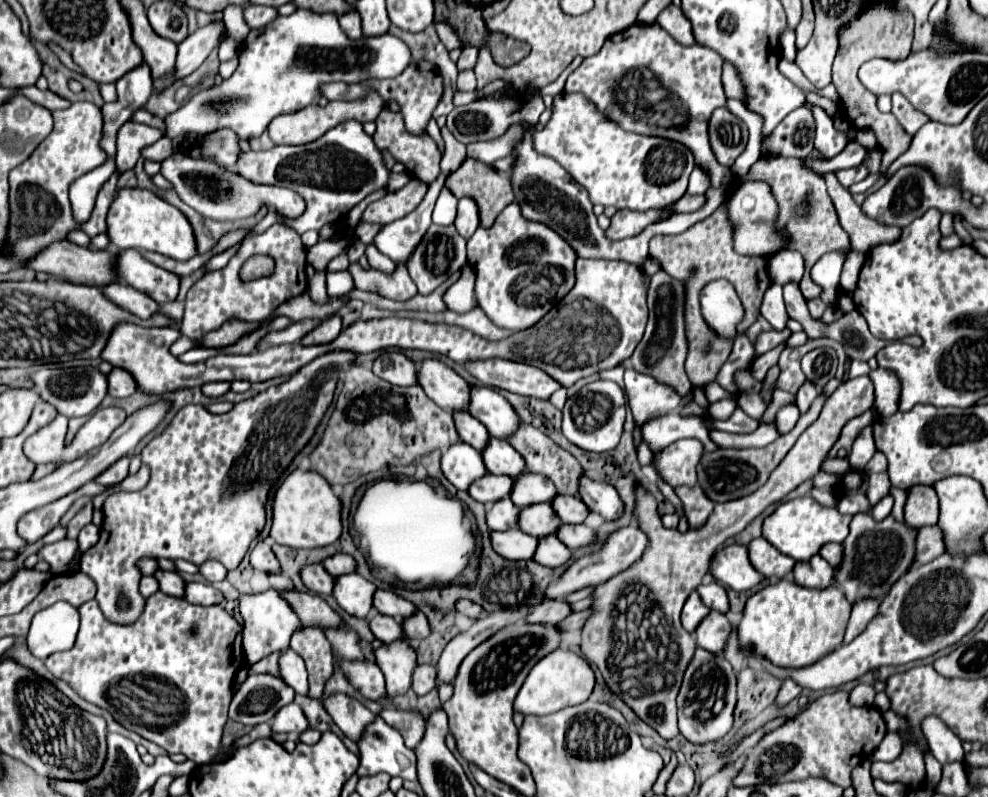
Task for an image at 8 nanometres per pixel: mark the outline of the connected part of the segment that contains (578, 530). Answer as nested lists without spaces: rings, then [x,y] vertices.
[[[562,524],[562,528],[558,528],[558,538],[568,548],[582,548],[582,546],[590,546],[596,542],[594,530],[590,530],[586,524],[580,524],[580,526]]]

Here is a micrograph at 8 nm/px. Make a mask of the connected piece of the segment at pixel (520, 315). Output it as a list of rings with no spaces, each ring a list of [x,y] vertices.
[[[516,202],[508,204],[490,228],[478,228],[468,240],[468,264],[476,272],[476,302],[500,328],[520,332],[534,326],[574,286],[576,254],[544,224],[524,220]]]

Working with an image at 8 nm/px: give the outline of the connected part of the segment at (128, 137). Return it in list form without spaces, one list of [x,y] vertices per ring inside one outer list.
[[[126,122],[116,136],[116,146],[118,146],[118,154],[116,154],[116,168],[120,172],[126,172],[132,168],[132,164],[136,164],[136,160],[140,158],[140,150],[144,146],[154,144],[156,140],[162,138],[162,132],[158,128],[152,128],[148,124],[136,124],[136,122]]]

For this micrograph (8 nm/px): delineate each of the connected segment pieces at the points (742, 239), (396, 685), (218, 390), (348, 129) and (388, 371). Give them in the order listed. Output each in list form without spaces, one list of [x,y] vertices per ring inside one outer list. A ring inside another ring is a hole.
[[[748,180],[744,182],[732,196],[726,196],[730,210],[726,210],[730,216],[730,222],[734,226],[734,250],[744,256],[766,256],[774,254],[787,245],[787,238],[775,230],[775,222],[778,213],[778,204],[772,196],[772,190],[766,182]]]
[[[396,640],[394,644],[382,644],[376,652],[376,664],[386,678],[386,694],[402,696],[412,686],[412,672],[418,666],[416,652],[406,640]]]
[[[216,382],[216,384],[204,384],[204,386],[202,386],[204,396],[210,396],[210,398],[224,396],[228,390],[230,390],[230,384],[228,384],[228,382]]]
[[[350,120],[348,124],[340,124],[338,128],[332,128],[330,132],[326,132],[326,136],[322,136],[322,140],[316,140],[312,144],[304,144],[304,146],[274,146],[268,152],[254,152],[254,150],[242,152],[242,156],[238,158],[238,172],[242,176],[246,176],[246,180],[252,180],[256,184],[274,184],[274,186],[290,188],[290,190],[298,192],[306,202],[306,210],[304,210],[302,216],[298,216],[298,218],[286,218],[286,216],[280,216],[280,214],[266,216],[246,236],[254,236],[256,232],[264,232],[272,224],[290,226],[298,234],[302,234],[306,230],[320,230],[326,222],[342,220],[348,214],[348,210],[352,206],[356,206],[366,194],[384,190],[384,188],[388,188],[388,182],[390,182],[390,170],[386,168],[382,152],[376,148],[372,136],[368,136],[362,130],[362,124],[356,122],[356,120]]]
[[[386,352],[382,358],[374,362],[372,370],[376,376],[396,386],[406,388],[418,384],[418,368],[402,352]]]

